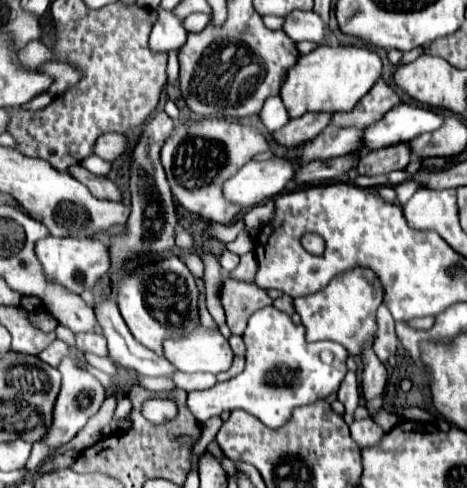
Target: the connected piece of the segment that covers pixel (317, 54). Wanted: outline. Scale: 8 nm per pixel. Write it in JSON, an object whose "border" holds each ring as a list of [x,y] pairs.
{"border":[[[320,45],[316,51],[302,55],[290,71],[286,71],[284,83],[280,87],[280,97],[288,109],[290,117],[302,117],[304,113],[338,113],[352,111],[354,105],[372,89],[376,79],[382,75],[380,57],[366,49],[354,45]]]}

